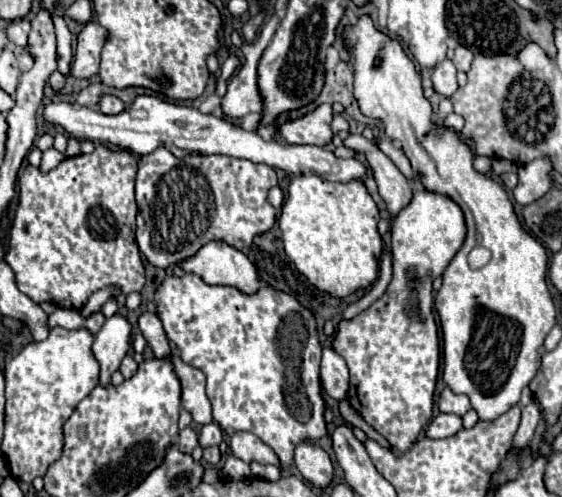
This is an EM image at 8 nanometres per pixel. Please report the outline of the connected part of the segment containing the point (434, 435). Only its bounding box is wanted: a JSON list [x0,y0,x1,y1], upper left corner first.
[425,414,461,440]

